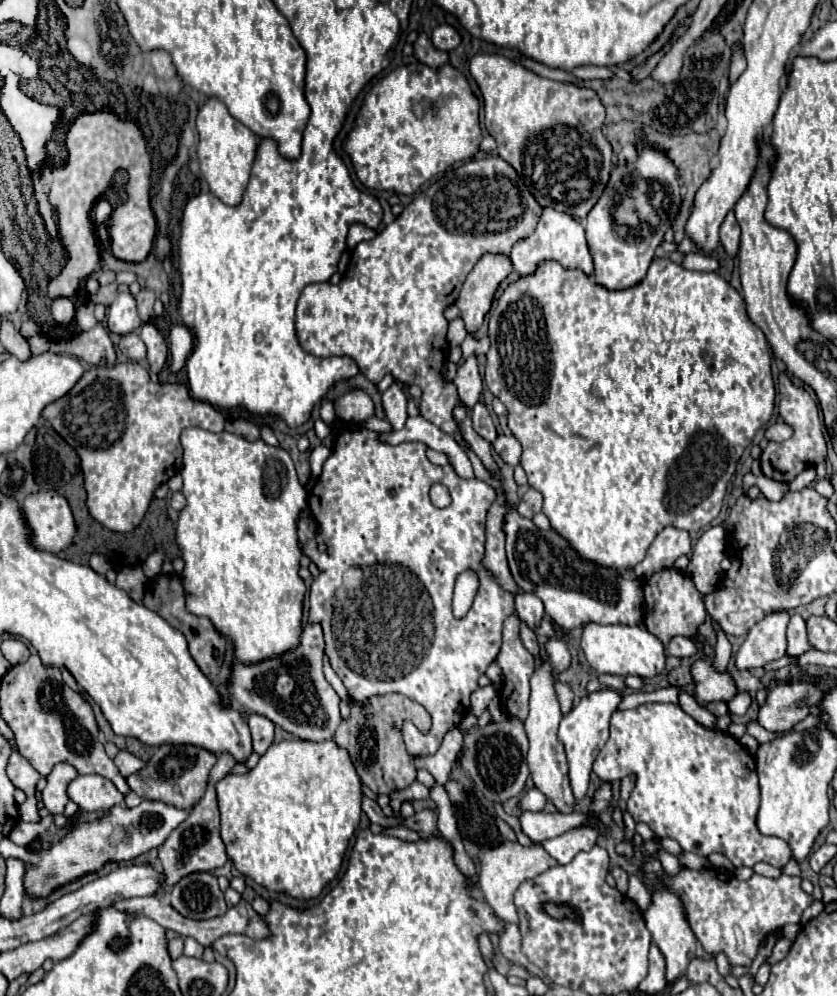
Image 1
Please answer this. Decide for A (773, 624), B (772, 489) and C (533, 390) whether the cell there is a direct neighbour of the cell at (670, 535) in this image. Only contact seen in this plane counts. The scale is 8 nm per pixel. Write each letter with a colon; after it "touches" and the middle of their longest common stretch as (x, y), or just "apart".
A: apart
B: apart
C: touches (655, 537)

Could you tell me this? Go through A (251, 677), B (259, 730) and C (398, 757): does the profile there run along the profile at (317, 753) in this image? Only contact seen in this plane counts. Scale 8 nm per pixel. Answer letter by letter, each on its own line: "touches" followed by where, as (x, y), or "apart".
A: touches (312, 739)
B: touches (267, 749)
C: touches (350, 758)

